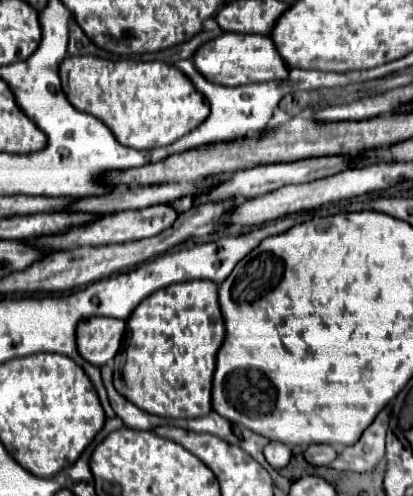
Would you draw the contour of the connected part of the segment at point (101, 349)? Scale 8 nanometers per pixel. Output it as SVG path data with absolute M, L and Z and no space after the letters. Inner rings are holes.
M93 316L81 320L75 330L79 354L93 366L105 366L117 354L125 334L125 322Z

